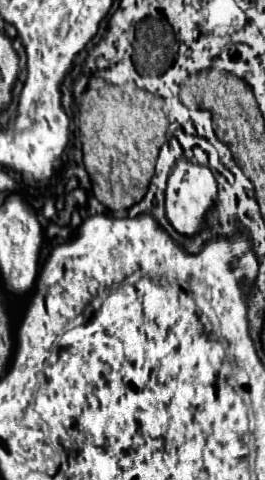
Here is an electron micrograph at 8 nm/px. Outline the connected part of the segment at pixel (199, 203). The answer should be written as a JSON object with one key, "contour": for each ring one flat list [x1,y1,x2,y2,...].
{"contour":[[181,158,169,176,167,192,165,192,165,212,169,222,175,226,175,230,187,236,199,232,205,222,205,212,215,204,215,200,217,200,217,182,213,172,207,166,193,164]]}

